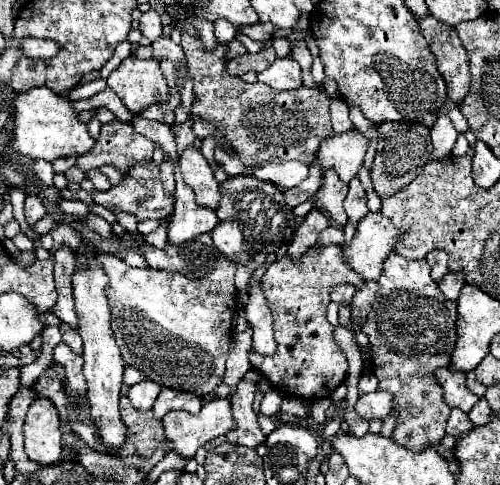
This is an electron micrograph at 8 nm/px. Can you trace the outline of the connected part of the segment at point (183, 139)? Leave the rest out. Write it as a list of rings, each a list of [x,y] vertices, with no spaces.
[[[187,120],[187,122],[175,122],[175,126],[173,126],[173,136],[175,136],[175,142],[177,142],[177,152],[181,154],[187,146],[191,146],[193,142],[195,142],[195,134],[193,134],[193,122],[191,120]]]

